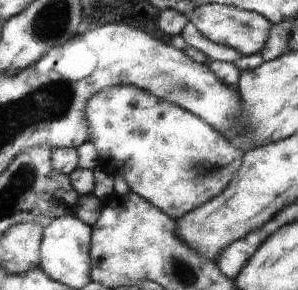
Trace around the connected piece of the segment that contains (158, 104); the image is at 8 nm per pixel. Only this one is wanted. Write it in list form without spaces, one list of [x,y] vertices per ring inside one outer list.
[[[119,85],[99,91],[88,101],[86,115],[90,126],[89,141],[97,149],[100,164],[111,164],[123,176],[131,192],[151,201],[151,204],[162,209],[173,220],[181,219],[183,215],[221,195],[241,170],[244,158],[242,150],[210,124],[194,113],[157,99],[134,86]]]

